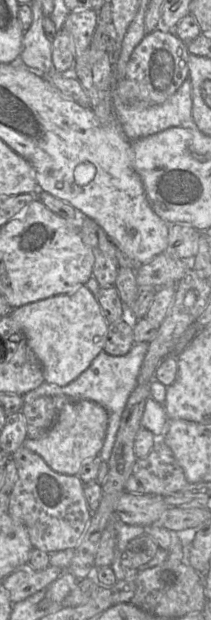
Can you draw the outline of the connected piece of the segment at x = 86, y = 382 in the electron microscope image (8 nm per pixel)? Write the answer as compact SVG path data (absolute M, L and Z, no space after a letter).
M147 342L134 343L130 351L124 356L109 355L101 351L92 361L90 366L80 374L74 381L66 386L49 384L44 381L37 388L25 393L23 396L24 404L32 402L41 396L66 395L72 399L86 399L94 401L104 407L108 413L108 425L102 449L99 457L106 462L110 459L112 448L120 426L121 415L125 409L127 400L133 390L137 387L137 377L146 352Z

